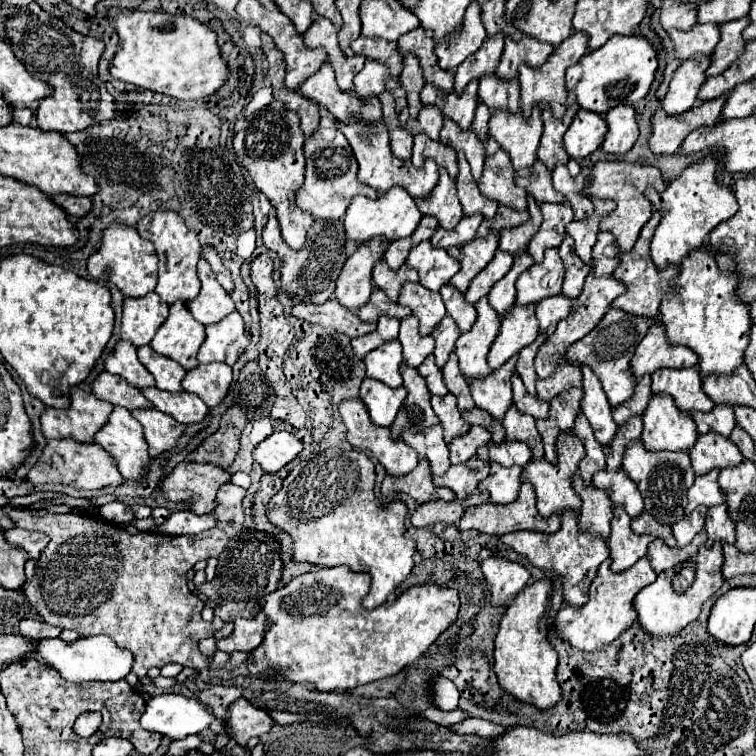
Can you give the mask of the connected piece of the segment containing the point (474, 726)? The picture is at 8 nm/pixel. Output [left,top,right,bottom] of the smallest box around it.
[449,718,507,738]

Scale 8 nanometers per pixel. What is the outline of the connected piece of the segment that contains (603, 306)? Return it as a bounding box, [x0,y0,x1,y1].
[535,232,625,378]

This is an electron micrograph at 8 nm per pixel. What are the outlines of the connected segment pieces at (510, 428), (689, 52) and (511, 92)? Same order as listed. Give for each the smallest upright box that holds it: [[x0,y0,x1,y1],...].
[[503,406,543,460],[669,24,719,62],[479,76,519,112]]

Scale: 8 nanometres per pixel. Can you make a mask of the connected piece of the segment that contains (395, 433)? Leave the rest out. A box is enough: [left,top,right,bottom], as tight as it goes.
[391,364,439,440]

